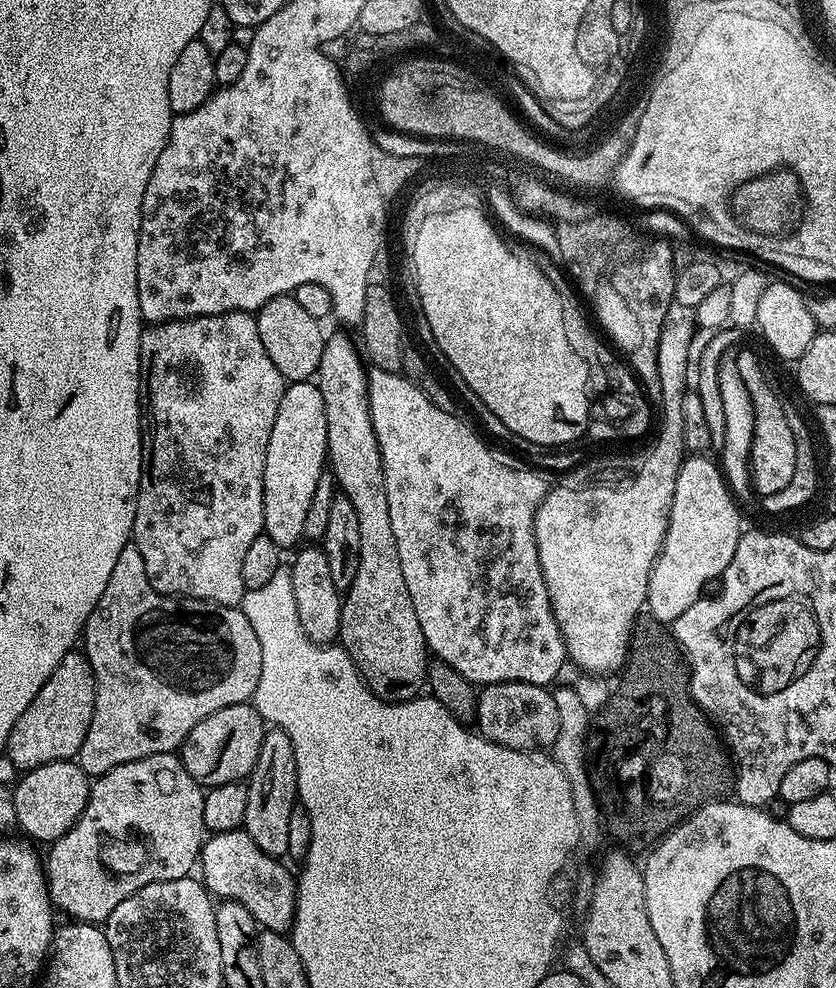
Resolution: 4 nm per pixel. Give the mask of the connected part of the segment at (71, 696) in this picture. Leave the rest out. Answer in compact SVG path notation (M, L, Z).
M69 650L54 666L50 678L34 694L30 706L14 722L8 735L6 754L19 770L46 766L50 762L72 760L77 755L90 726L94 710L96 679L83 651Z

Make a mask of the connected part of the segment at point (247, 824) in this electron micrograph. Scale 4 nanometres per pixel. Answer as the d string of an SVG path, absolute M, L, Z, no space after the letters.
M269 727L261 740L256 765L246 779L246 814L242 825L244 832L254 838L254 846L267 856L280 858L287 853L286 826L297 800L296 763L290 738L281 728Z

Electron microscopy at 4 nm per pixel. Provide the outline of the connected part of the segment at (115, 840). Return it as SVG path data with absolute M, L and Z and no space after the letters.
M170 752L138 758L95 777L76 823L51 841L48 860L46 856L42 864L47 898L53 909L61 908L68 915L65 917L73 921L99 925L118 902L130 898L142 886L189 875L197 867L200 845L206 836L202 818L204 794L205 789L186 772L179 755Z

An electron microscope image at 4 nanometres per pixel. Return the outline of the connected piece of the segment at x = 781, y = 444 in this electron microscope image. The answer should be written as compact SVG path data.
M767 379L763 380L758 386L750 389L745 386L748 391L748 397L752 400L752 441L748 450L748 478L750 481L751 491L757 492L760 498L773 496L778 494L793 478L795 469L795 449L793 434L788 430L788 424L784 418L784 412L780 409L780 400L772 393L771 383Z

